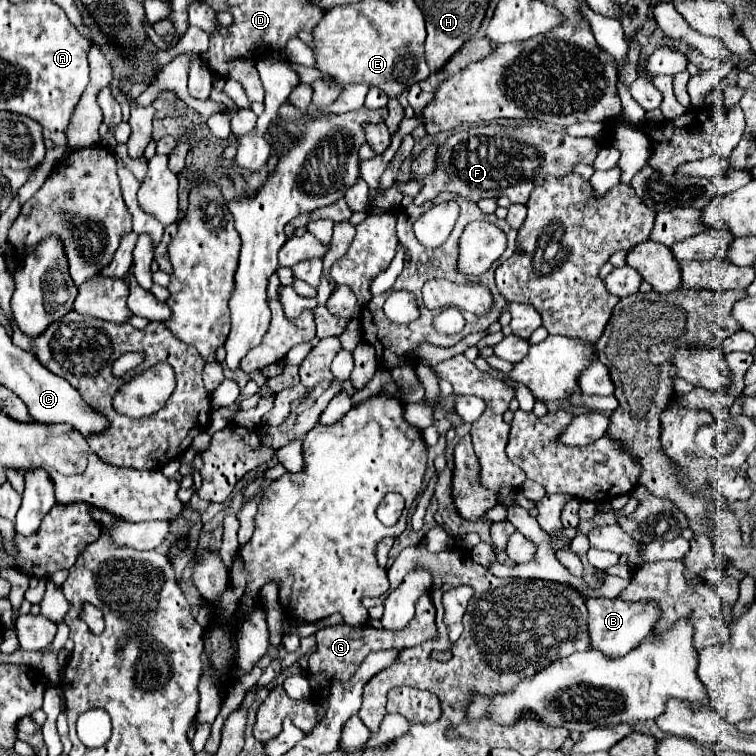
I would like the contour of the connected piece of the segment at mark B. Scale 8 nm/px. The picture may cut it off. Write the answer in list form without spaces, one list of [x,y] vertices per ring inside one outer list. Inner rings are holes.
[[[618,597],[614,599],[592,599],[586,601],[588,607],[588,633],[590,633],[590,643],[594,649],[602,651],[610,659],[624,657],[630,653],[634,647],[640,645],[642,639],[646,639],[652,633],[652,625],[656,623],[656,617],[660,617],[656,605],[644,603],[644,605],[628,605],[626,601],[620,601]]]

